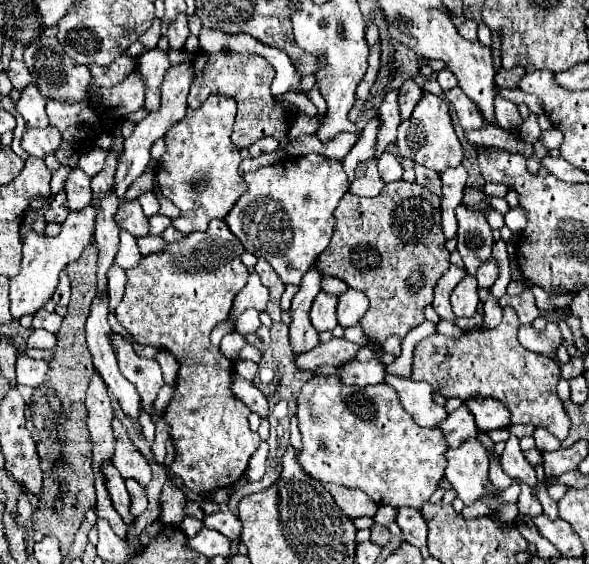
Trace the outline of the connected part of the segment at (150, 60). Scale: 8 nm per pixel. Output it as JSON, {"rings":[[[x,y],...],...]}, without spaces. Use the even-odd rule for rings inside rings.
{"rings":[[[158,48],[148,50],[140,56],[140,74],[144,74],[146,80],[146,108],[156,110],[160,106],[160,82],[164,80],[164,74],[170,66],[168,52],[162,52]]]}

